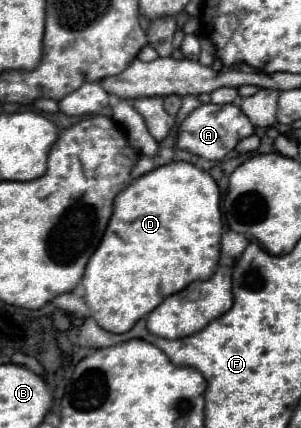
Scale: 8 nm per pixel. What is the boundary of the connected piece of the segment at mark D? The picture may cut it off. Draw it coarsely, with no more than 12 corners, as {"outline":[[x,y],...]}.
{"outline":[[172,161],[124,189],[82,277],[110,333],[212,277],[212,175]]}

